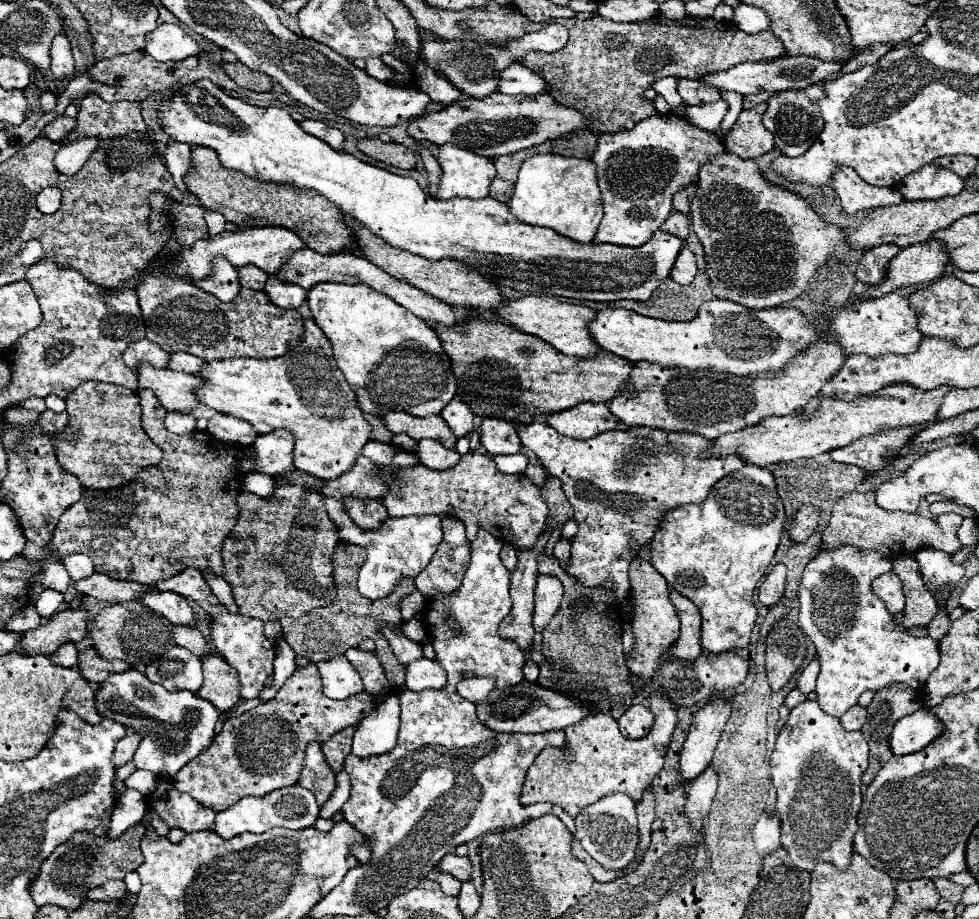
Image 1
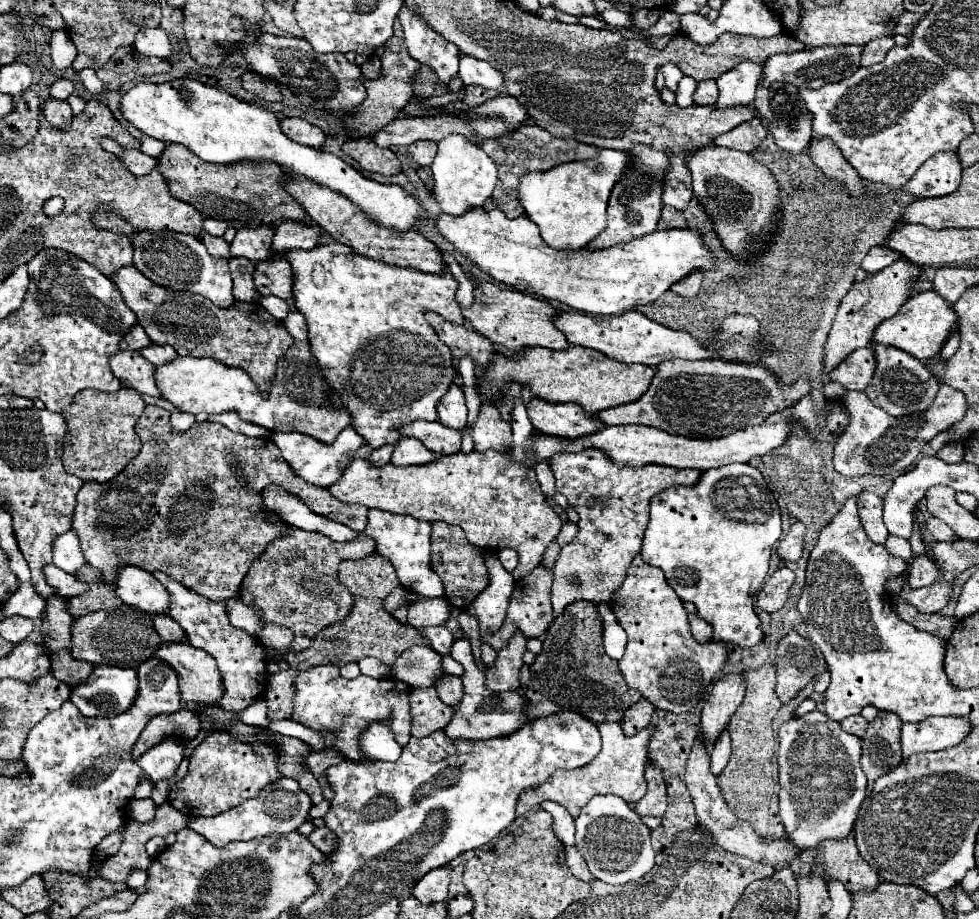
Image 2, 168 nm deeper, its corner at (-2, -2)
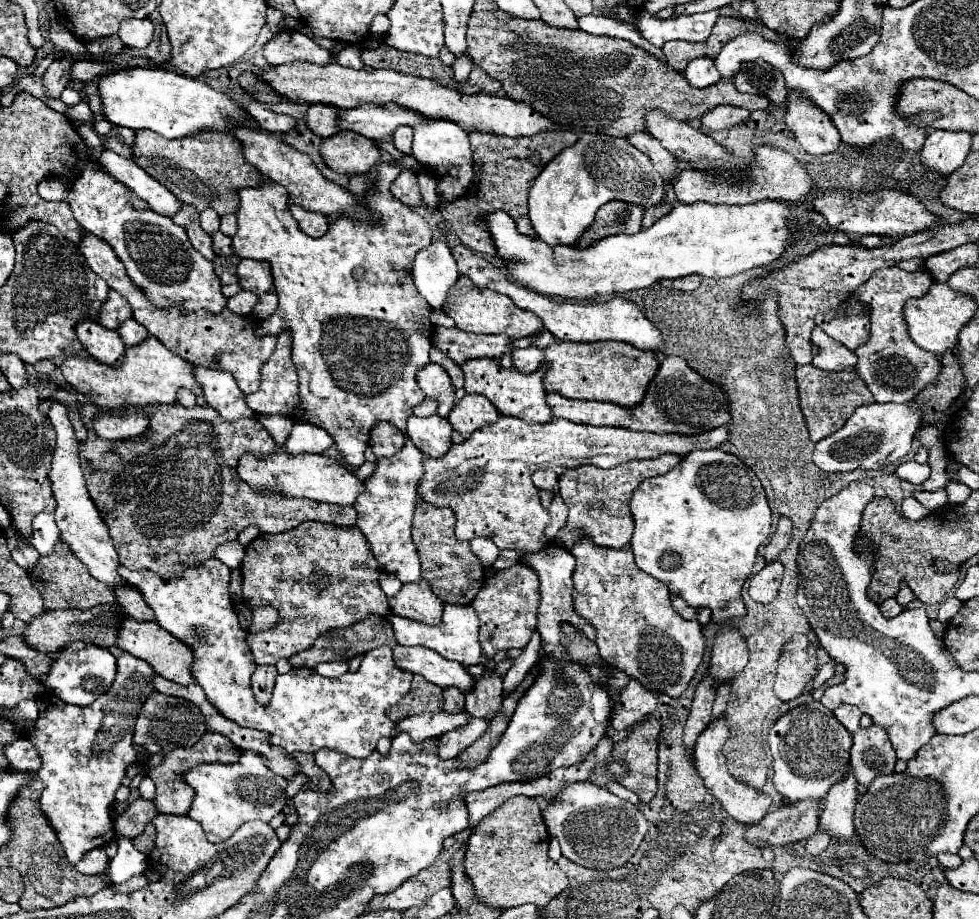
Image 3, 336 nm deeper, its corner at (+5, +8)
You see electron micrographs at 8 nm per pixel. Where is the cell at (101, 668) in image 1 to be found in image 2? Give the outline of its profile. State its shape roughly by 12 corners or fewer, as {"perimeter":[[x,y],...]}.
{"perimeter":[[68,651],[50,653],[54,675],[78,685],[94,665],[74,659]]}

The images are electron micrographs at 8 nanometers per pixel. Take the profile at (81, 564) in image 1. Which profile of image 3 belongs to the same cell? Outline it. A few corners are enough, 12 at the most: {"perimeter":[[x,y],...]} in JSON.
{"perimeter":[[39,513],[31,525],[31,545],[49,555],[59,529],[51,513]]}

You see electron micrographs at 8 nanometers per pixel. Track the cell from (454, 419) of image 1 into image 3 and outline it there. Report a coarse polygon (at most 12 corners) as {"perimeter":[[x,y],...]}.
{"perimeter":[[435,363],[419,369],[417,383],[437,399],[447,417],[455,405],[455,387]]}

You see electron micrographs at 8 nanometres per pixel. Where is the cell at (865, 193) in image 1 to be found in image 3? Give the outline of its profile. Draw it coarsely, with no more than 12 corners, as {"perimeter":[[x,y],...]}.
{"perimeter":[[789,91],[785,123],[807,153],[837,151],[827,113]]}

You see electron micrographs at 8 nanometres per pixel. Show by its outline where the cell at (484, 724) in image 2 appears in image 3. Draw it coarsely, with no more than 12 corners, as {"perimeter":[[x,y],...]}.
{"perimeter":[[461,711],[419,713],[395,723],[397,733],[415,741],[441,737],[465,725],[471,715]]}

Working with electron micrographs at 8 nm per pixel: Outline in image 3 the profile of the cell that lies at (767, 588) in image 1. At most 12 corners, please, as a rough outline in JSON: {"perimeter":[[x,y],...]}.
{"perimeter":[[779,561],[767,563],[749,583],[759,603],[777,597],[783,577]]}

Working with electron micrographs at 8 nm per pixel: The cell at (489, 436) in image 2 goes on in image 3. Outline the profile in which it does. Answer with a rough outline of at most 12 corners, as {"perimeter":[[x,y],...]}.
{"perimeter":[[487,397],[457,401],[447,419],[467,439],[499,419]]}

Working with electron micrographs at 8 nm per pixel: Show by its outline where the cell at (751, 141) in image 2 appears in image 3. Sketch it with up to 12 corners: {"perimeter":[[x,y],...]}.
{"perimeter":[[735,105],[709,109],[701,123],[707,129],[727,129],[747,123],[749,111]]}

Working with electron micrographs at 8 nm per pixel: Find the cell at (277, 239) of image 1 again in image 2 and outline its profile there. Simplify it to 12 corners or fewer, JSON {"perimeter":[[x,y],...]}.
{"perimeter":[[284,221],[274,229],[272,255],[318,245],[320,227]]}

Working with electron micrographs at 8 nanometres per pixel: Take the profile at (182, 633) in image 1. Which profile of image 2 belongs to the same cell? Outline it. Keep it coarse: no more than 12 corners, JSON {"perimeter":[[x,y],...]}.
{"perimeter":[[154,615],[154,627],[166,643],[186,643],[186,633],[170,615]]}

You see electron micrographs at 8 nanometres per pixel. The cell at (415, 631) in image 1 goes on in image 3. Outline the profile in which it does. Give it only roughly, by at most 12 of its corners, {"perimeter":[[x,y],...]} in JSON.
{"perimeter":[[379,573],[379,585],[387,597],[401,589],[401,581],[389,573]]}

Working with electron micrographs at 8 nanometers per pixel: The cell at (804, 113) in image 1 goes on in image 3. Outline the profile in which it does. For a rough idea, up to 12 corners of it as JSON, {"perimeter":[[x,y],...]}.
{"perimeter":[[747,61],[733,77],[741,93],[785,105],[783,75],[765,61]]}

